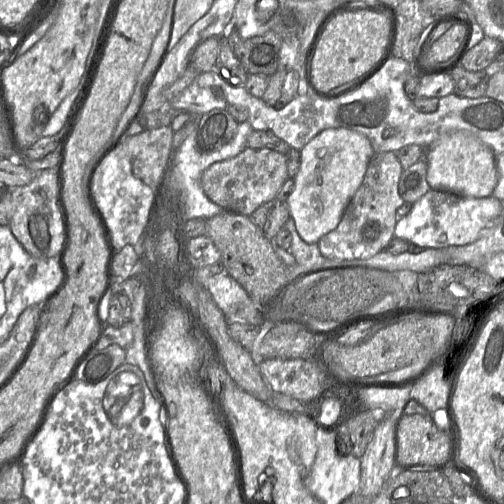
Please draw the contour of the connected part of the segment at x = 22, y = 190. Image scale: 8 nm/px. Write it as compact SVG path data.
M57 162L54 168L36 172L38 172L37 176L30 183L16 186L13 189L14 213L9 223L9 228L14 237L29 255L39 259L49 259L57 257L64 238L63 224L57 205L57 187L59 180Z

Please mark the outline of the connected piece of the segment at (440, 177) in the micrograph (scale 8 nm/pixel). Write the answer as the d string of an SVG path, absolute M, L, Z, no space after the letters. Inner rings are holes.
M463 131L446 133L425 149L426 179L431 189L463 197L492 195L498 181L496 161L491 150L475 135Z

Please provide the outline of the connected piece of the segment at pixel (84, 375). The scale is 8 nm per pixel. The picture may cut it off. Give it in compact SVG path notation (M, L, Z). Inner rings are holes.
M112 344L101 350L89 350L77 364L71 379L96 384L126 361L126 349Z

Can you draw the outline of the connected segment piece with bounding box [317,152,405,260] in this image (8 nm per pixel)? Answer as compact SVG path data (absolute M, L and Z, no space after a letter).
M395 152L374 154L363 182L346 207L338 226L318 241L322 256L327 259L368 259L385 249L395 237L396 212L405 203L398 190L402 171Z

